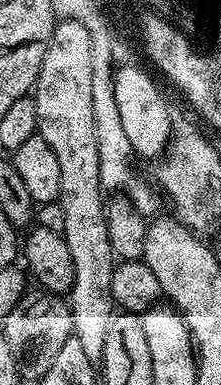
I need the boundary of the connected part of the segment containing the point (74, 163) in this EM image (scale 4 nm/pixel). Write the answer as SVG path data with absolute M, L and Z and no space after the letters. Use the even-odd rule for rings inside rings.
M74 19L55 21L54 31L48 40L48 48L44 52L44 60L40 64L38 78L34 81L32 97L36 104L36 120L38 121L37 137L43 138L56 152L56 160L60 160L60 192L58 201L62 203L64 212L64 232L62 237L68 244L68 252L72 252L72 268L74 283L68 295L70 311L74 317L73 337L80 340L88 360L101 363L104 352L104 340L108 336L110 320L116 313L112 296L112 272L116 259L112 252L112 244L108 240L108 224L106 223L107 207L102 206L104 191L100 180L100 154L97 152L96 129L93 124L92 108L92 40L83 24Z

